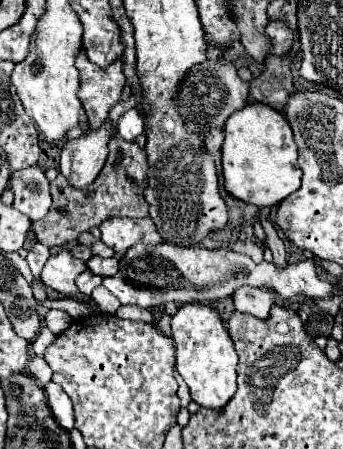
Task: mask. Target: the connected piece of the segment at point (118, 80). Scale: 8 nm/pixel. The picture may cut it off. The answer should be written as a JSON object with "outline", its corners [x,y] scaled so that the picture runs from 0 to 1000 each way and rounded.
{"outline":[[[245,102],[222,120],[222,151],[233,160],[227,218],[251,245],[262,285],[280,290],[315,263],[332,232],[350,227],[367,174],[356,160],[356,134],[332,134],[315,151],[292,151],[251,129]]]}

